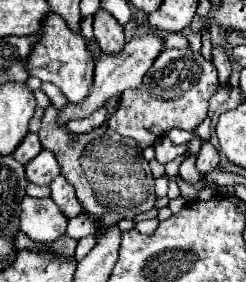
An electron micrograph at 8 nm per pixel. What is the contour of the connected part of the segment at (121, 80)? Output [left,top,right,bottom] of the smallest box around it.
[59,34,163,124]

